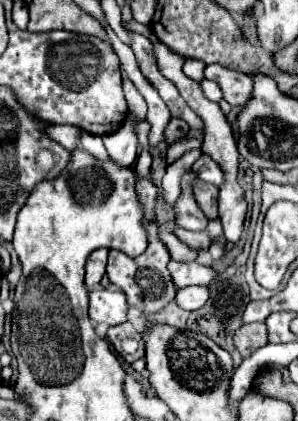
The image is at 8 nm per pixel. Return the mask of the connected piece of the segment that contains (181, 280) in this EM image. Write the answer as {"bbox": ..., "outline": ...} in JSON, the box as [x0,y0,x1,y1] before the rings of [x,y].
{"bbox":[168,260,218,288],"outline":[[[196,260],[192,262],[168,262],[168,270],[172,274],[172,280],[178,288],[190,286],[190,284],[200,284],[200,286],[210,286],[210,282],[218,276],[210,266],[204,266]]]}

